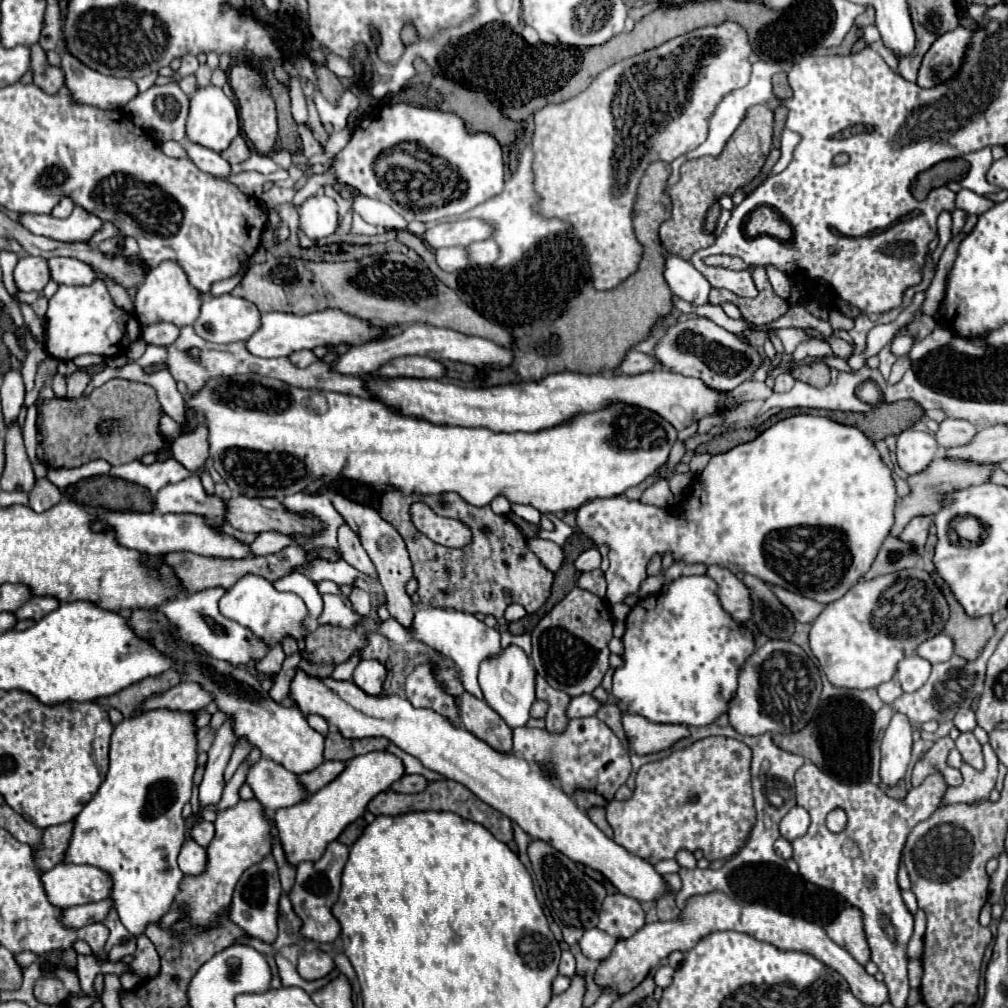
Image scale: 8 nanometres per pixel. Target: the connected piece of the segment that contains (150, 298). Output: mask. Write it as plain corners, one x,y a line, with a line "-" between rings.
161,261
157,267
147,269
147,277
135,295
135,315
139,321
149,321
149,323
171,321
177,327
183,327
191,325
199,317
201,303
203,303
203,293
189,283
181,265
177,261

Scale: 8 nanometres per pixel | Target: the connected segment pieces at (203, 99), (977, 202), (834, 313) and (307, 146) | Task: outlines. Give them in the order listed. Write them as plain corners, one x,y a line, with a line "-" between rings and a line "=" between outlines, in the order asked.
209,85
205,89
197,89
197,93
191,97
191,109
187,117
187,137
197,145
221,153
231,145
231,141
237,135
239,135
239,117
235,103
219,87
=
961,189
957,193
957,201
955,201
955,207
957,209
963,209
967,213
975,213
975,215
981,215
985,213
991,205
995,205
993,201
989,201
987,197
981,197
969,189
=
831,309
831,313
829,313
831,317
829,317
829,321
831,321
831,325
833,325
833,329
837,331
837,329
851,329
853,327
853,319
849,319
849,317
845,317
841,311
837,311
837,309
=
299,125
299,135
303,141
303,155
305,157
313,157
315,153
323,153
323,147
315,141
315,137
311,135
311,129
307,125

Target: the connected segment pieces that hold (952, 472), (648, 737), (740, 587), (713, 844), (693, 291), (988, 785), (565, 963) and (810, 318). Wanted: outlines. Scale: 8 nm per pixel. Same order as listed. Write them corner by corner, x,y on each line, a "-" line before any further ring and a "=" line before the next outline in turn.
939,457
935,459
929,469
925,469
925,487
915,485
915,489
911,491
911,495
899,499
897,509
895,509
895,525
891,529
893,535
899,535
901,529
917,515
917,513
929,513
935,515
943,503
945,503
945,495
953,493
957,489
965,489
971,485
981,485
987,483
993,469
997,469
999,463
975,463
975,461
967,461
967,459
951,459
951,457
=
623,713
623,727
631,749
637,755
649,755
673,747
679,739
689,737
685,725
661,725
645,721
645,717
633,717
=
711,565
707,573
719,573
719,577
713,577
719,583
719,597
725,611
733,615
735,621
749,621
753,615
753,601
751,601
751,589
729,569
721,565
=
707,737
683,751
671,753
667,759
643,765
637,771
637,787
627,801
611,801
607,805
607,821
615,831
613,841
629,853
657,865
663,859
673,859
679,849
703,849
709,861
735,855
749,831
755,825
755,807
751,793
751,753
749,747
729,737
=
663,251
665,257
665,281
669,283
671,291
691,303
691,305
705,305
709,303
709,291
711,285
709,281
685,259
677,257
677,255
669,255
667,251
=
983,745
983,753
985,753
985,769
983,771
975,771
969,765
961,765
961,773
963,773
963,785
959,787
947,787
943,793
943,801
949,803
973,803
977,799
985,799
989,797
991,789
995,787
995,779
997,779
997,755
991,753
989,745
=
563,951
561,963
559,963
559,973
565,975
565,977
573,977
575,975
575,957
571,955
571,951
=
795,305
795,307
789,307
787,313
783,317
779,317
777,321
773,321
771,325
759,325
757,329
759,331
765,331
765,329
783,329
783,327
811,327
820,331
825,337
831,337
833,330
829,321
823,321
815,315
811,315
803,305

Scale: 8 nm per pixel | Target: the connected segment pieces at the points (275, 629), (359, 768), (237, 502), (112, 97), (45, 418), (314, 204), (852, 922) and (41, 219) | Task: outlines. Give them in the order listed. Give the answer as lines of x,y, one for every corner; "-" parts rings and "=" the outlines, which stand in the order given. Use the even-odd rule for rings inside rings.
245,575
233,589
227,589
225,597
219,601
221,615
237,621
239,625
247,627
257,639
261,639
269,649
277,643
281,643
285,637
291,637
295,641
305,639
309,635
309,611
303,603
303,599
295,593
281,593
273,587
271,581
265,581
263,577
=
365,753
347,761
343,773
325,785
315,795
309,795
305,801
275,811
275,825
279,831
279,841
285,851
287,863
297,867
301,861
317,861
327,845
339,837
339,833
363,815
365,805
381,791
387,791
391,783
395,783
403,775
403,761
395,759
395,755
381,753
=
231,497
225,499
225,513
227,513
227,521
245,533
263,533
263,531
279,531
279,533
289,533
291,537
295,533
301,533
301,529
305,529
305,525
313,525
313,521
305,521
305,517
297,517
297,513
285,513
285,509
281,509
281,503
273,497
=
65,41
59,45
59,55
65,85
75,103
95,105
101,109
122,109
137,95
137,85
131,79
109,77
85,67
67,51
=
113,379
105,385
93,389
91,395
81,395
77,399
51,399
39,403
39,431
45,437
45,459
47,467
81,467
89,463
91,459
105,459
111,465
123,465
131,463
135,459
141,459
147,453
159,453
163,449
163,437
159,431
159,419
163,415
163,409
157,401
157,393
151,385
137,383
137,381
125,381
125,379
-
103,419
115,419
115,431
113,435
99,435
97,425
=
313,195
299,209
301,229
313,241
333,235
337,229
337,219
337,203
327,195
=
847,907
833,923
827,927
827,935
845,951
851,953
855,961
865,965
871,957
871,949
867,945
865,929
863,929
863,915
857,907
=
75,207
67,219
55,219
51,215
21,215
21,225
35,235
53,237
59,241
89,241
97,231
101,231
103,221
85,213
85,209

